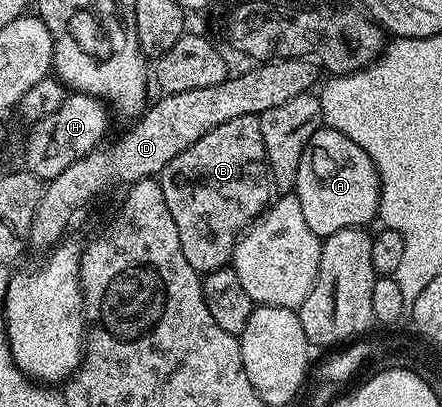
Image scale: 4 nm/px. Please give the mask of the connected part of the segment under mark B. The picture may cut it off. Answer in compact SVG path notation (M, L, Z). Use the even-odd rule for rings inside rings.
M238 116L230 119L229 123L212 128L197 143L175 156L158 175L166 207L174 219L174 227L178 227L178 243L182 243L182 255L186 255L186 263L190 263L196 273L203 275L225 268L231 262L232 252L236 249L242 230L267 209L272 199L272 184L266 174L266 164L259 118Z

